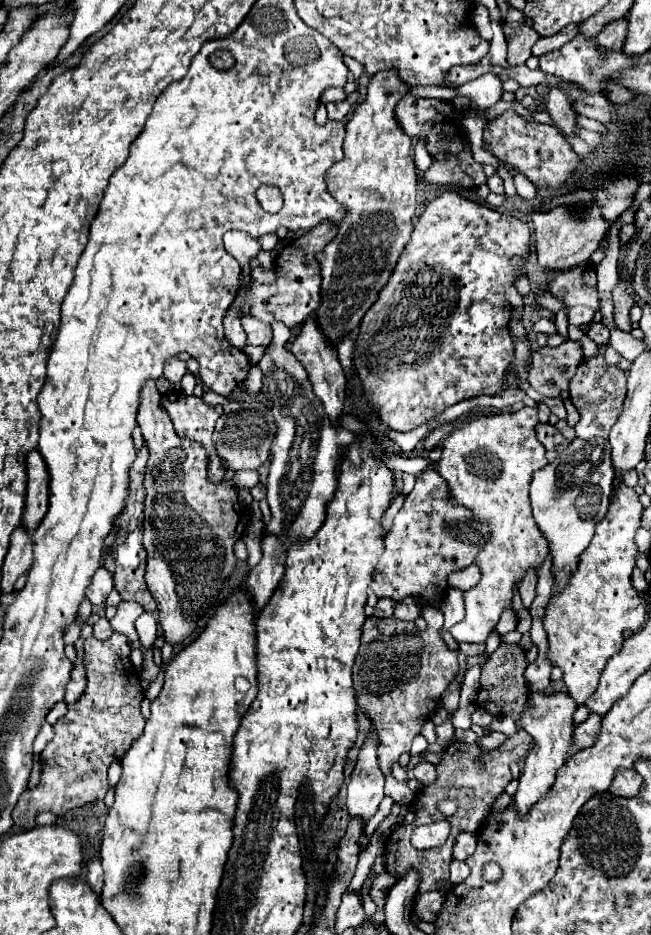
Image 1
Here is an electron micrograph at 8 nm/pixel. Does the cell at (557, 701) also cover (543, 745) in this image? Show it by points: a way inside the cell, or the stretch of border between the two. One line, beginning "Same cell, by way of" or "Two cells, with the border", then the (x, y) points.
Same cell, by way of (551, 707)

